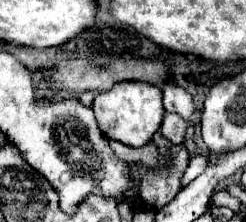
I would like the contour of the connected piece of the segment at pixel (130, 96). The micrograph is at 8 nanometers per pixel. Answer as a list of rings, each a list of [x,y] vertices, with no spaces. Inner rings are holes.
[[[130,80],[114,84],[108,92],[96,96],[92,108],[94,108],[98,126],[104,132],[104,136],[108,136],[110,140],[118,140],[132,148],[146,146],[152,140],[152,136],[158,132],[162,124],[162,116],[164,116],[162,90],[154,84],[130,82]]]

